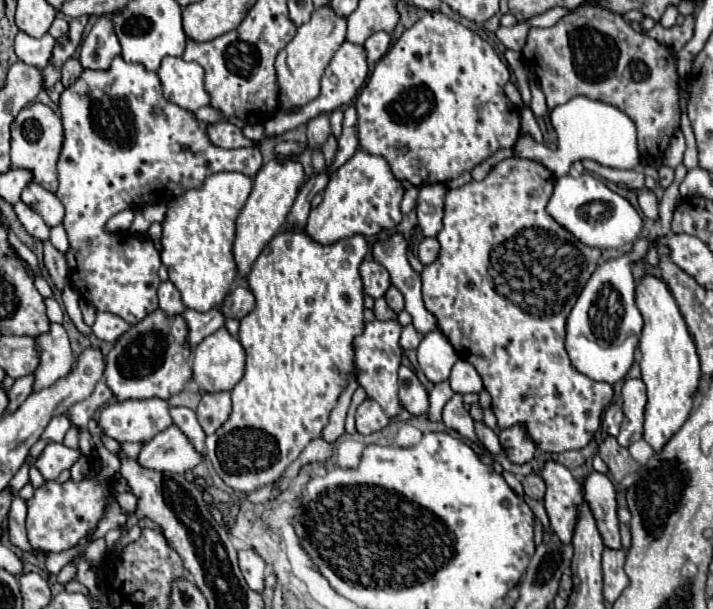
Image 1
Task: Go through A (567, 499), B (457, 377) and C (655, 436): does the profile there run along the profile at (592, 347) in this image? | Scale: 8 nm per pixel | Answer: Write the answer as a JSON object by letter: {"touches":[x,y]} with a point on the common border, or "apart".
{"A":"apart","B":"apart","C":{"touches":[639,313]}}

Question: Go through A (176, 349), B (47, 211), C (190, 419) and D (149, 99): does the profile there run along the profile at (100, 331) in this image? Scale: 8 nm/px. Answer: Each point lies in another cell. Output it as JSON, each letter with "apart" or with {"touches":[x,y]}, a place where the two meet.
{"A":{"touches":[121,335]},"B":"apart","C":"apart","D":{"touches":[115,315]}}

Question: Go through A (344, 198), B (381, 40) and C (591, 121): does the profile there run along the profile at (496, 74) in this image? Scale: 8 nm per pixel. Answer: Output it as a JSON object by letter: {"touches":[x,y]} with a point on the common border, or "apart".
{"A":{"touches":[381,157]},"B":{"touches":[382,57]},"C":{"touches":[516,139]}}

